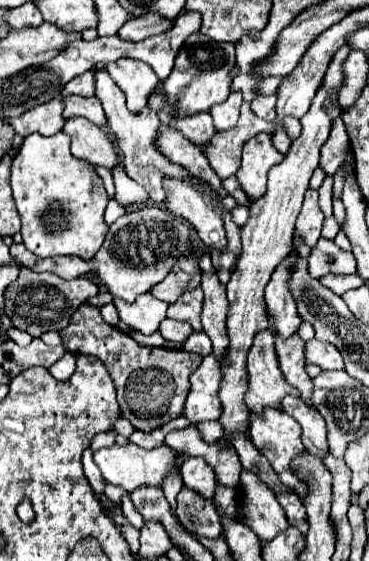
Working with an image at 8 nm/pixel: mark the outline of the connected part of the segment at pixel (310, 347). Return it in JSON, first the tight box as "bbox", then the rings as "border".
{"bbox":[306,339,344,371],"border":[[[312,339],[312,341],[306,343],[306,359],[308,359],[308,363],[322,367],[324,371],[344,369],[340,351],[332,343],[326,343],[326,341],[320,341],[320,339]]]}

